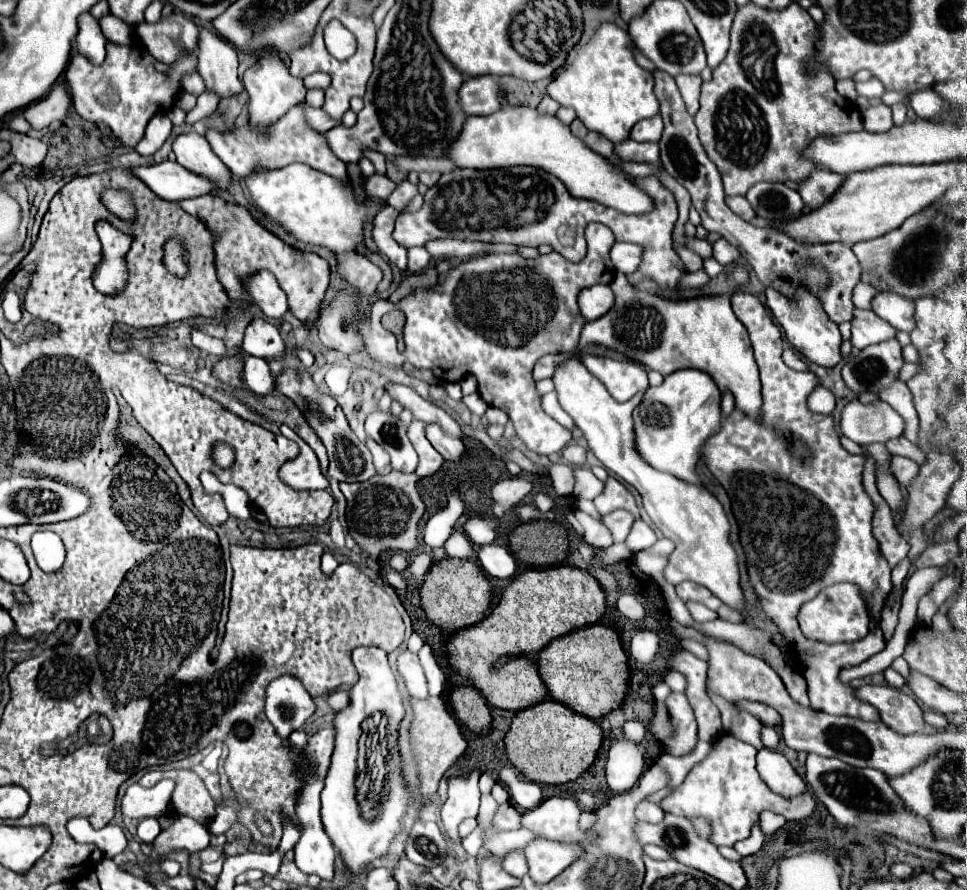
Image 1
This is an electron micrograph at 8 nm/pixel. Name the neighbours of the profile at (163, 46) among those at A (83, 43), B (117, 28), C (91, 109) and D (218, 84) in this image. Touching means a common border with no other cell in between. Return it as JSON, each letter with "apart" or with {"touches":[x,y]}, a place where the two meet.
{"A":"apart","B":{"touches":[135,35]},"C":{"touches":[159,60]},"D":{"touches":[198,39]}}

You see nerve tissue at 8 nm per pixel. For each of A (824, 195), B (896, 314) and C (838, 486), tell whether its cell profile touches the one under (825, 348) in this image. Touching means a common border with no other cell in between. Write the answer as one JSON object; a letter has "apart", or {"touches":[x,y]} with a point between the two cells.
{"A":"apart","B":"apart","C":{"touches":[774,319]}}

